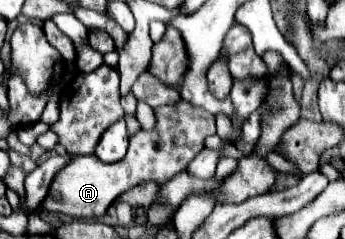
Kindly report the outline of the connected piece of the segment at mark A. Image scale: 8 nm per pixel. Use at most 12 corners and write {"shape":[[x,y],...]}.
{"shape":[[183,100],[155,110],[123,160],[73,156],[43,210],[103,216],[145,180],[165,182],[215,134]]}

